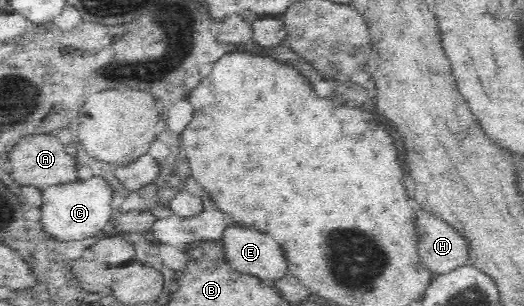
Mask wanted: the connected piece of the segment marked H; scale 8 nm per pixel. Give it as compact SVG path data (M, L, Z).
M421 208L414 216L416 216L415 224L419 236L419 255L428 270L434 275L444 274L444 272L454 270L462 263L468 263L470 245L458 230L426 208Z

